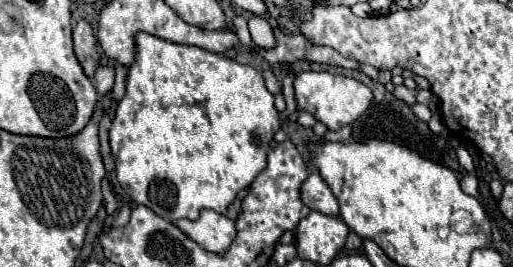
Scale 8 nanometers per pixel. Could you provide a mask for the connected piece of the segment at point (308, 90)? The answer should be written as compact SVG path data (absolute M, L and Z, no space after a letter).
M301 71L293 81L297 109L313 113L321 123L325 123L331 131L337 131L343 125L353 123L373 101L373 93L367 85L353 77L331 75L327 71Z

